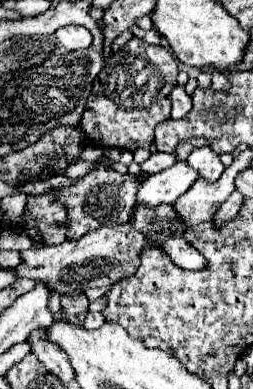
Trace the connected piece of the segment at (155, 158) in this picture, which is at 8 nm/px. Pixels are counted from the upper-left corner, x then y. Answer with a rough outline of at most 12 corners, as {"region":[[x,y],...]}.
{"region":[[153,153],[141,171],[157,173],[175,165],[171,153]]}

